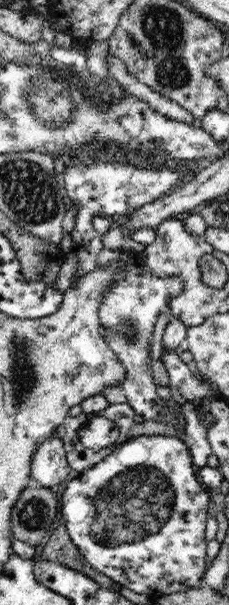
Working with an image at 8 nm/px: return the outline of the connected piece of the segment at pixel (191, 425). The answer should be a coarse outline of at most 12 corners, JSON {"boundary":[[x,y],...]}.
{"boundary":[[193,402],[180,407],[193,464],[205,467],[213,450]]}

